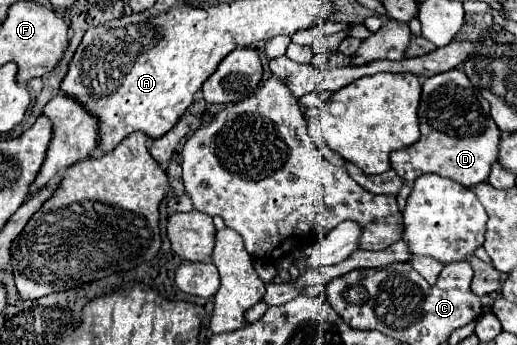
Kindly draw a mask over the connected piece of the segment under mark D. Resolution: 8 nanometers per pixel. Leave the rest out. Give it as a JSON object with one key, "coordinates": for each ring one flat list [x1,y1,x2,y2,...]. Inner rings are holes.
{"coordinates":[[451,69,423,81,419,127,421,137,415,145,391,153,391,167,397,175,413,183,425,173,437,173,459,181,465,187,475,187,487,181,493,161,497,161,501,131,489,115,487,99,481,97,463,71]]}

